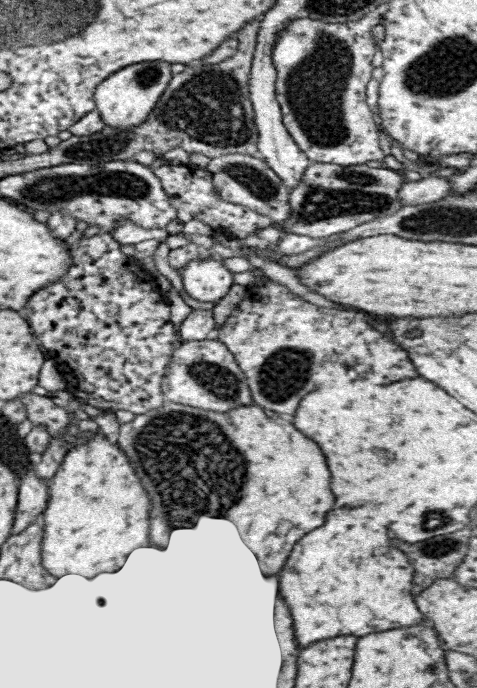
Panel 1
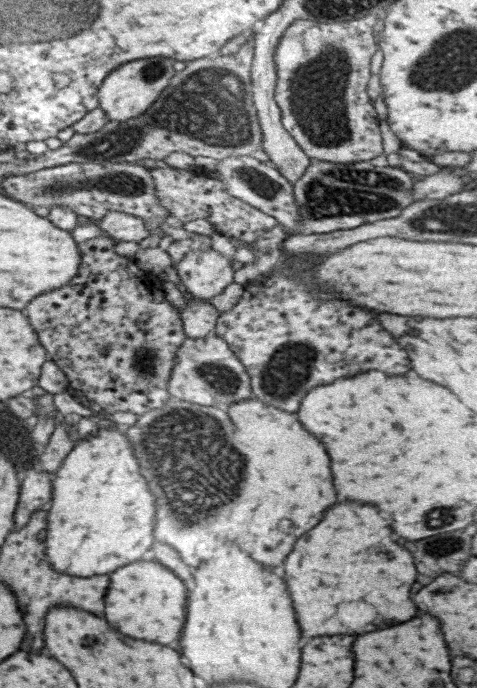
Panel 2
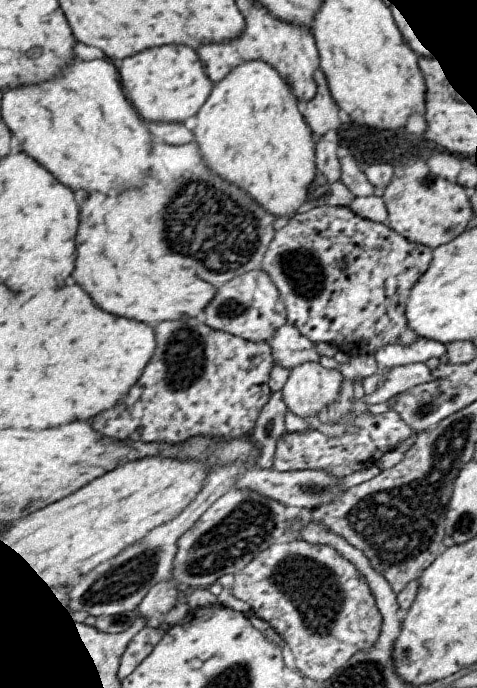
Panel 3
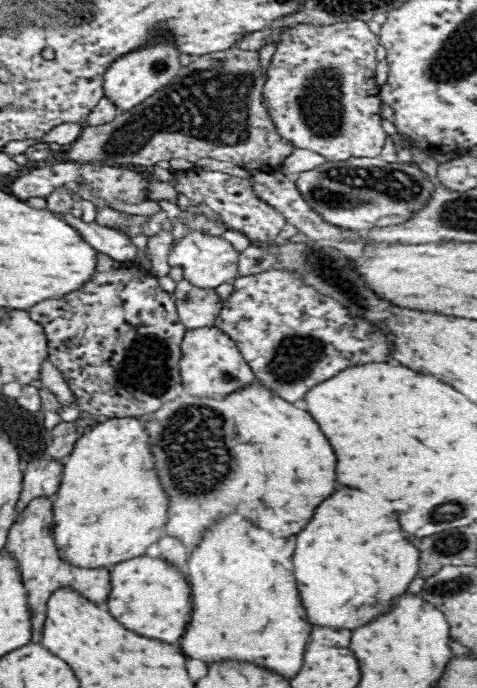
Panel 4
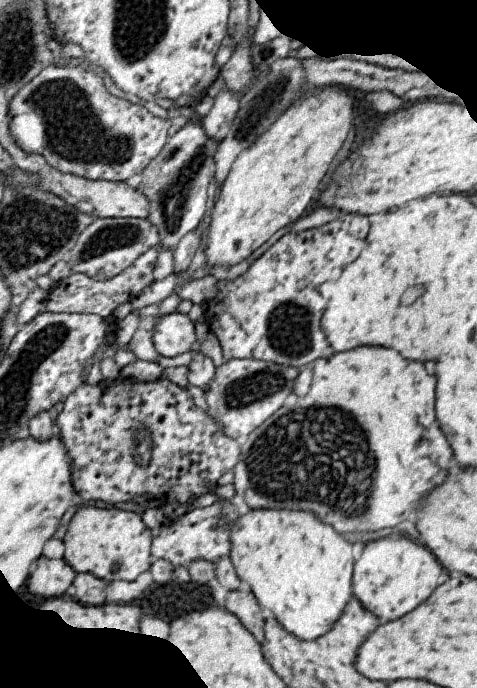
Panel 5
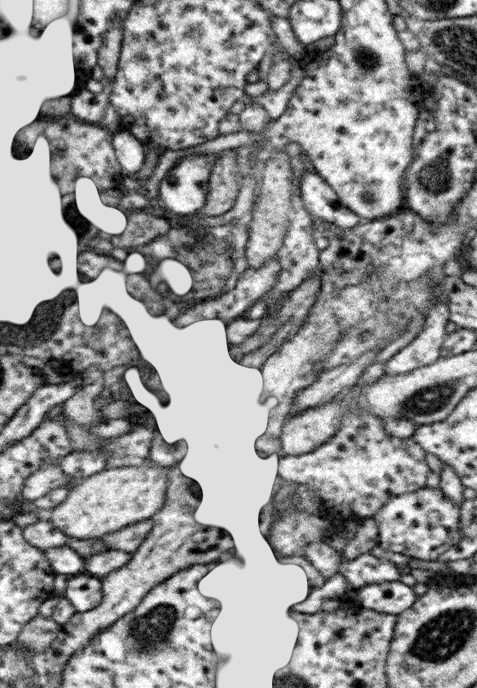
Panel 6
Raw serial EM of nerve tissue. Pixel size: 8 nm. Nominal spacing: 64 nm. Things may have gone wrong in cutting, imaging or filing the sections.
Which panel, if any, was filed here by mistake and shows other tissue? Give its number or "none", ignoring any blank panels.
6

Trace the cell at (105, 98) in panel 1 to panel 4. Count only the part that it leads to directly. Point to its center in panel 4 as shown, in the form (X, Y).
(129, 81)

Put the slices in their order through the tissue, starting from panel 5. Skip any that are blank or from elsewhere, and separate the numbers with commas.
5, 1, 2, 3, 4

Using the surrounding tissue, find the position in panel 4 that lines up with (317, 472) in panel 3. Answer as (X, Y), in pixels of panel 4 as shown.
(248, 194)

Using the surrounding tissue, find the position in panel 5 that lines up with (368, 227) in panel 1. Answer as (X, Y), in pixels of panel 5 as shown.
(220, 170)

